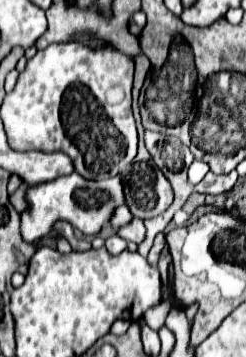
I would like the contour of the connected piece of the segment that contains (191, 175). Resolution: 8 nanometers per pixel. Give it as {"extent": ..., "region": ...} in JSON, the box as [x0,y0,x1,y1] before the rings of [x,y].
{"extent":[187,159,210,185],"region":[[[195,159],[187,170],[188,181],[191,184],[196,185],[209,171],[210,168],[205,162]]]}

